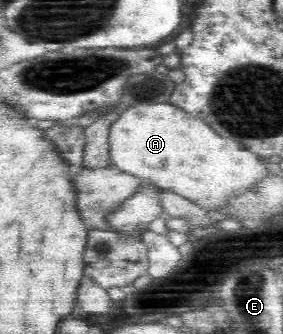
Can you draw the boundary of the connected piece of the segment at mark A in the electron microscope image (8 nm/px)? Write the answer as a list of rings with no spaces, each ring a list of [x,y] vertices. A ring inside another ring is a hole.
[[[167,98],[135,101],[130,104],[110,123],[108,136],[111,164],[122,171],[154,181],[165,190],[176,192],[208,210],[223,202],[228,194],[244,189],[244,186],[251,185],[256,178],[266,173],[266,164],[260,162],[242,144],[220,136],[204,119],[190,115]]]

